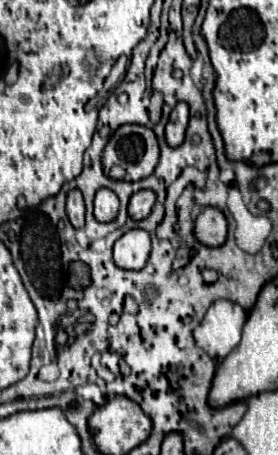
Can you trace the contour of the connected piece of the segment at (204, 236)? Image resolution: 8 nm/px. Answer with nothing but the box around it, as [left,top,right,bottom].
[194,206,228,246]

